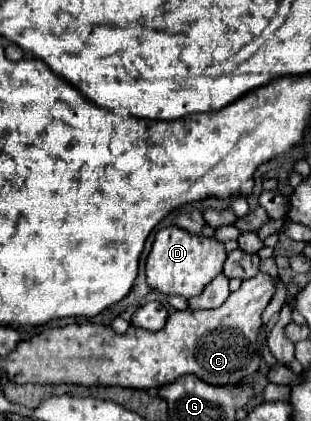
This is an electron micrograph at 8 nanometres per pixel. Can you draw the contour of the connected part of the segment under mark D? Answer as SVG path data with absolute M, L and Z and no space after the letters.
M169 226L165 230L159 230L153 242L153 248L147 256L145 264L145 276L151 290L157 290L165 296L183 296L193 298L201 294L201 290L217 276L221 274L221 266L227 258L227 252L223 248L223 242L207 236L189 234L177 226Z

